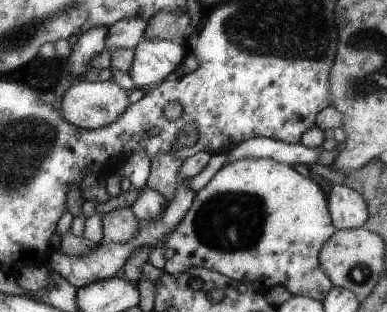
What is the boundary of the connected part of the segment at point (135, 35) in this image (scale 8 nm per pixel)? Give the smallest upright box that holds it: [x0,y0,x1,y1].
[107,16,150,49]

